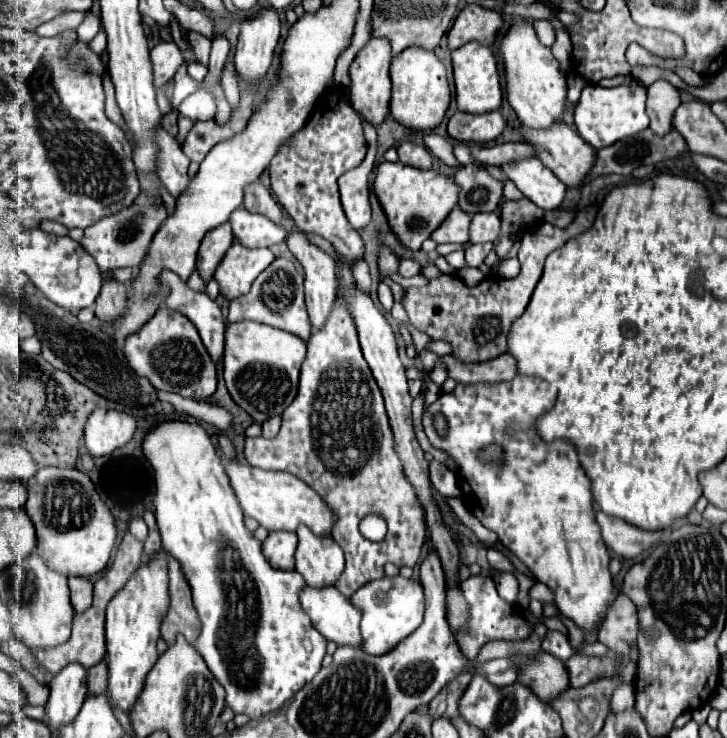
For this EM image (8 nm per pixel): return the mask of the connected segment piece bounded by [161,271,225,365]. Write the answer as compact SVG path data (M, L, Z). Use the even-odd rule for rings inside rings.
M163 271L161 281L171 287L169 297L165 299L163 307L175 309L191 319L197 327L209 357L217 365L223 359L223 333L225 333L225 319L221 315L221 307L209 299L205 293L191 291L175 273Z

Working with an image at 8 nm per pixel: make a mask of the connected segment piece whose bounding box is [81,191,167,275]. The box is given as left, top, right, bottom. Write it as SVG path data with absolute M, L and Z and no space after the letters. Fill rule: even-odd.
M139 191L137 201L129 205L129 209L121 209L121 213L113 213L113 217L103 217L99 225L87 227L81 245L97 261L103 275L119 267L137 267L165 217L165 205L161 209L153 209L153 205L149 205L149 197Z

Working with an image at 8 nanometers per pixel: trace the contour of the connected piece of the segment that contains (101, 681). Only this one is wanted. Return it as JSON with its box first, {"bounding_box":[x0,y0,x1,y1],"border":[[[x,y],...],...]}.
{"bounding_box":[89,659,107,695],"border":[[[103,659],[97,665],[93,665],[93,669],[89,669],[89,695],[103,693],[105,681],[107,681],[107,665],[105,665],[105,659]]]}

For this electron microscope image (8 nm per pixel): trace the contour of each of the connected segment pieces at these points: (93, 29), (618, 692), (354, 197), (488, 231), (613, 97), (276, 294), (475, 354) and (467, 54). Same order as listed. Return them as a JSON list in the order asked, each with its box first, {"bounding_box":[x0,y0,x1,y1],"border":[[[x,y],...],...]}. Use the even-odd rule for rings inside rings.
[{"bounding_box":[77,9,101,43],"border":[[[93,9],[83,11],[83,15],[85,15],[85,17],[83,17],[83,23],[77,27],[77,33],[79,33],[79,39],[81,39],[81,41],[89,43],[89,41],[97,35],[101,21],[99,21],[99,15],[93,13]]]},{"bounding_box":[611,683,635,712],"border":[[[623,683],[614,691],[611,698],[611,710],[617,712],[633,707],[635,704],[635,687],[631,683]]]},{"bounding_box":[339,123,377,231],"border":[[[363,123],[365,139],[369,143],[367,157],[357,169],[351,169],[339,177],[339,193],[341,203],[345,209],[345,215],[349,223],[359,231],[371,221],[371,205],[369,205],[369,173],[375,165],[375,153],[377,153],[377,131]]]},{"bounding_box":[469,213,501,243],"border":[[[477,213],[471,217],[469,241],[471,243],[493,243],[499,235],[501,221],[497,213]]]},{"bounding_box":[573,81,649,149],"border":[[[635,81],[629,87],[619,85],[619,87],[611,87],[611,89],[587,83],[581,91],[581,97],[579,97],[579,101],[575,105],[575,113],[573,113],[579,137],[585,143],[593,145],[593,149],[603,149],[625,137],[631,137],[633,133],[647,129],[649,117],[645,113],[645,97],[647,97],[647,91]]]},{"bounding_box":[227,259,311,341],"border":[[[275,259],[253,283],[251,291],[247,295],[241,295],[229,303],[229,315],[227,321],[257,321],[271,325],[275,329],[283,329],[287,333],[293,333],[301,337],[303,341],[309,341],[311,337],[311,321],[305,309],[305,299],[303,299],[303,275],[297,273],[295,265],[289,259]]]},{"bounding_box":[405,205,597,363],"border":[[[597,205],[581,209],[575,221],[567,229],[557,229],[549,223],[541,223],[537,229],[521,237],[519,261],[521,271],[515,279],[483,279],[477,287],[467,287],[457,275],[439,275],[431,279],[427,287],[409,287],[405,291],[405,311],[411,323],[427,333],[431,339],[445,339],[453,345],[453,355],[465,363],[489,361],[507,351],[507,337],[515,319],[519,319],[531,299],[531,293],[543,273],[545,257],[563,247],[571,237],[587,231],[597,215]]]},{"bounding_box":[451,43,501,113],"border":[[[467,43],[461,49],[455,49],[451,53],[453,63],[453,79],[455,79],[455,99],[457,109],[465,113],[487,113],[489,109],[499,109],[501,105],[501,83],[499,83],[499,71],[497,61],[491,51],[491,47],[485,47],[481,43]]]}]

